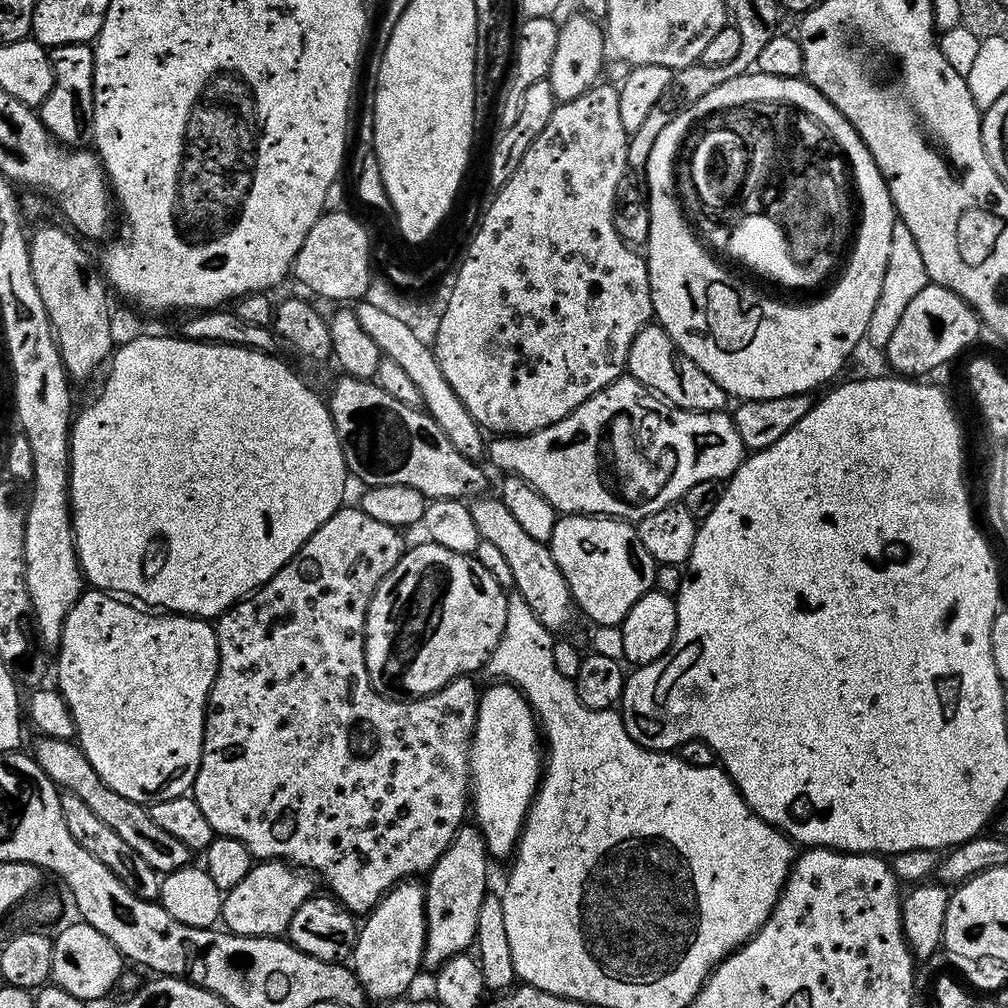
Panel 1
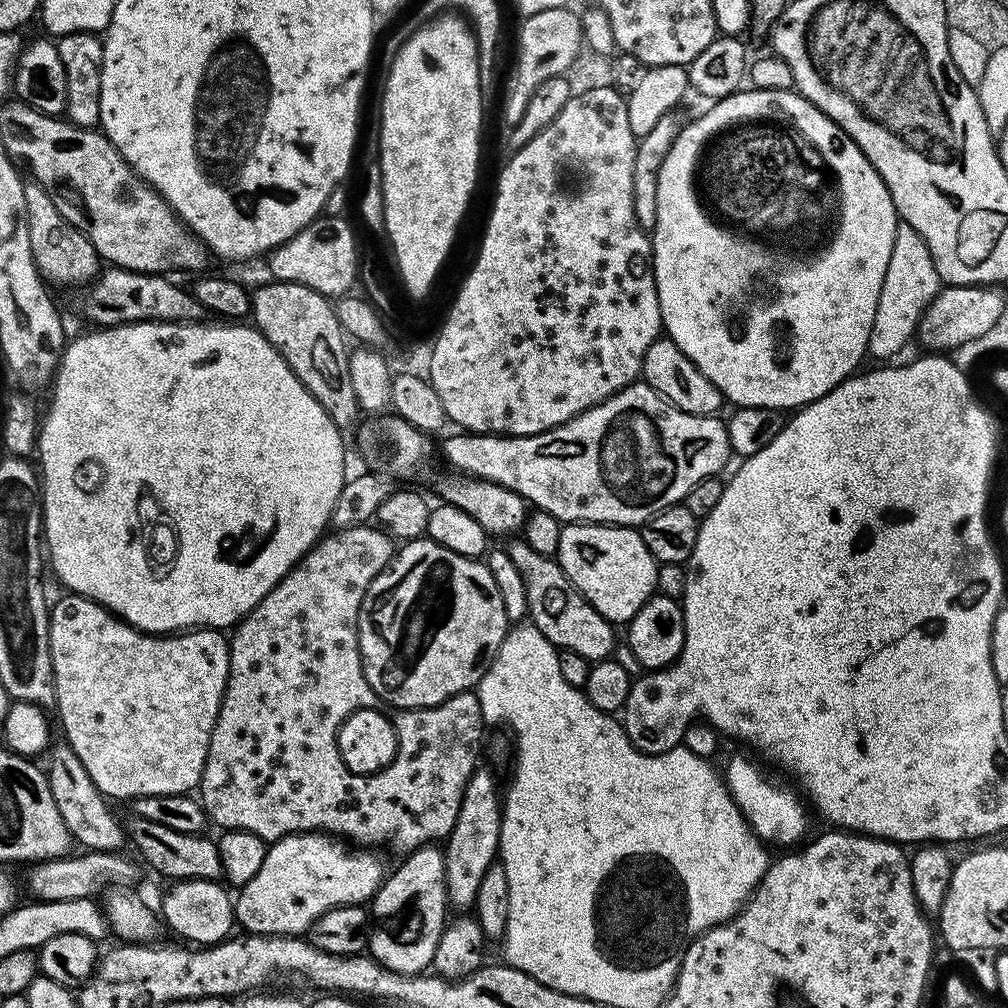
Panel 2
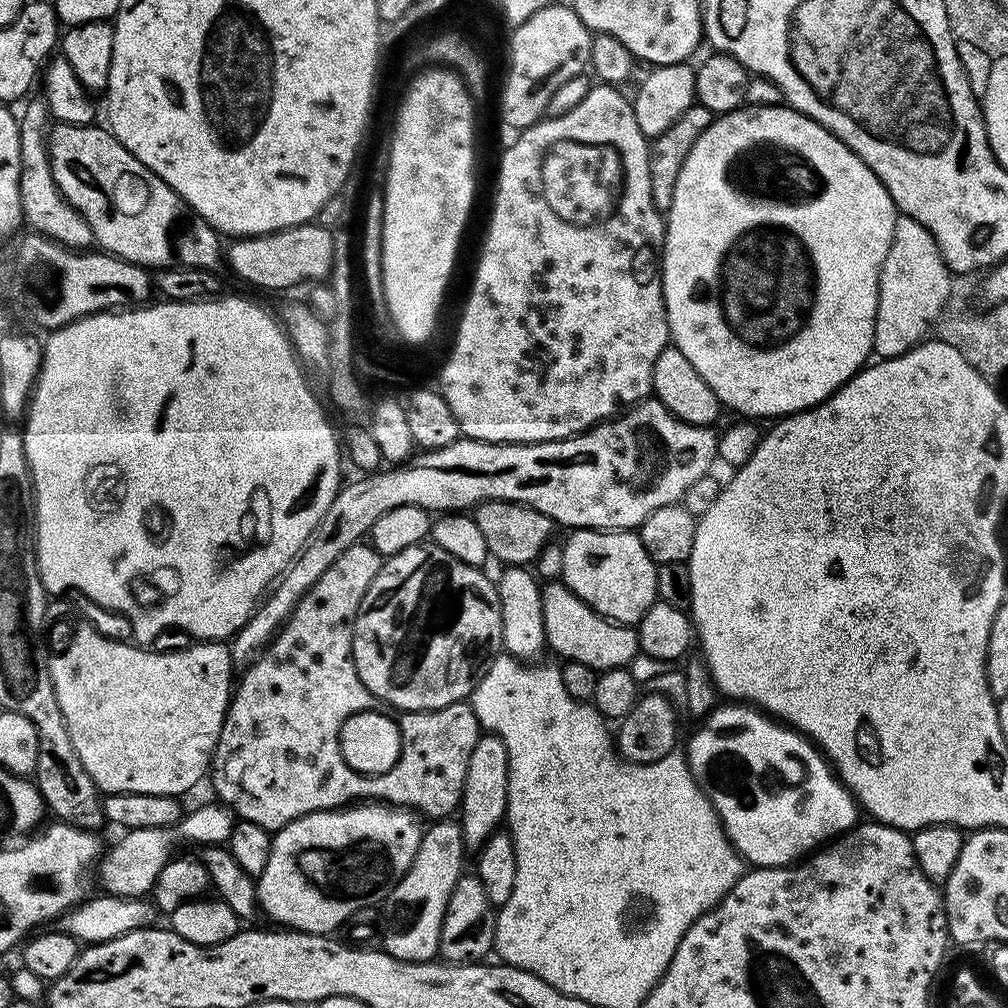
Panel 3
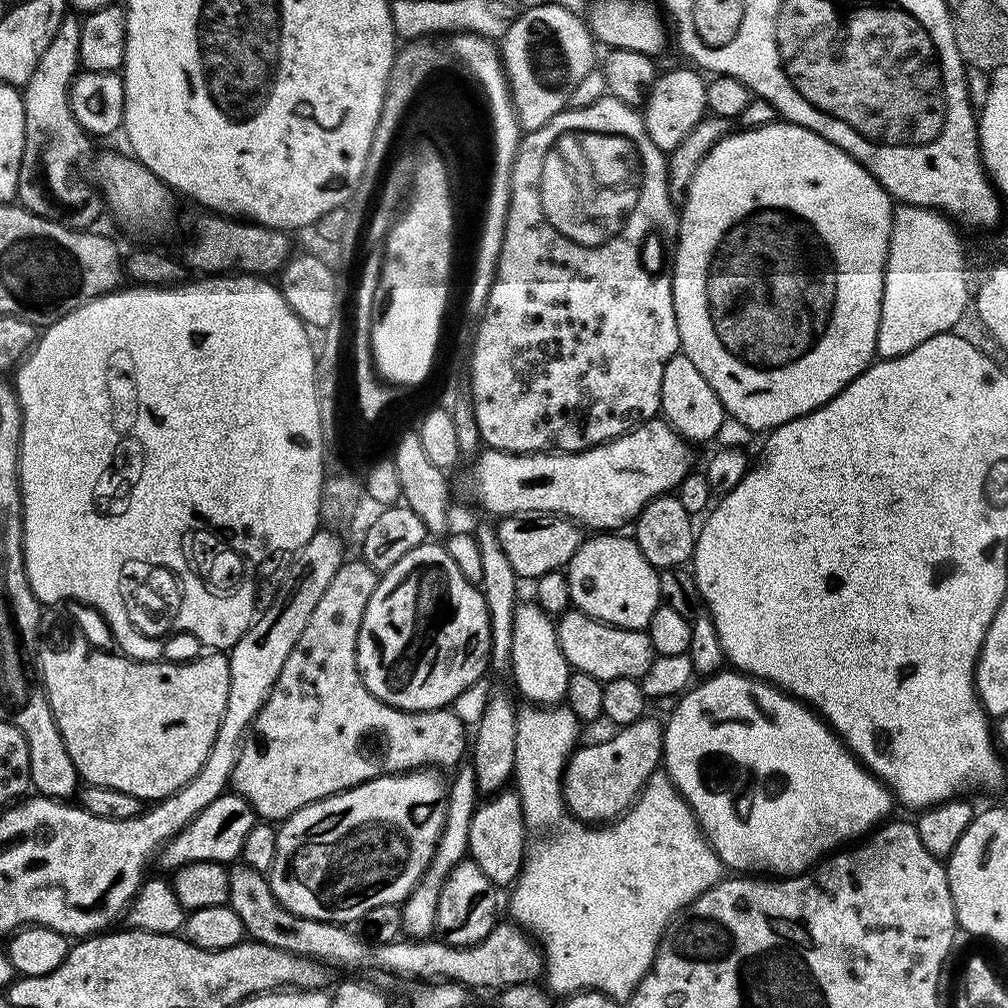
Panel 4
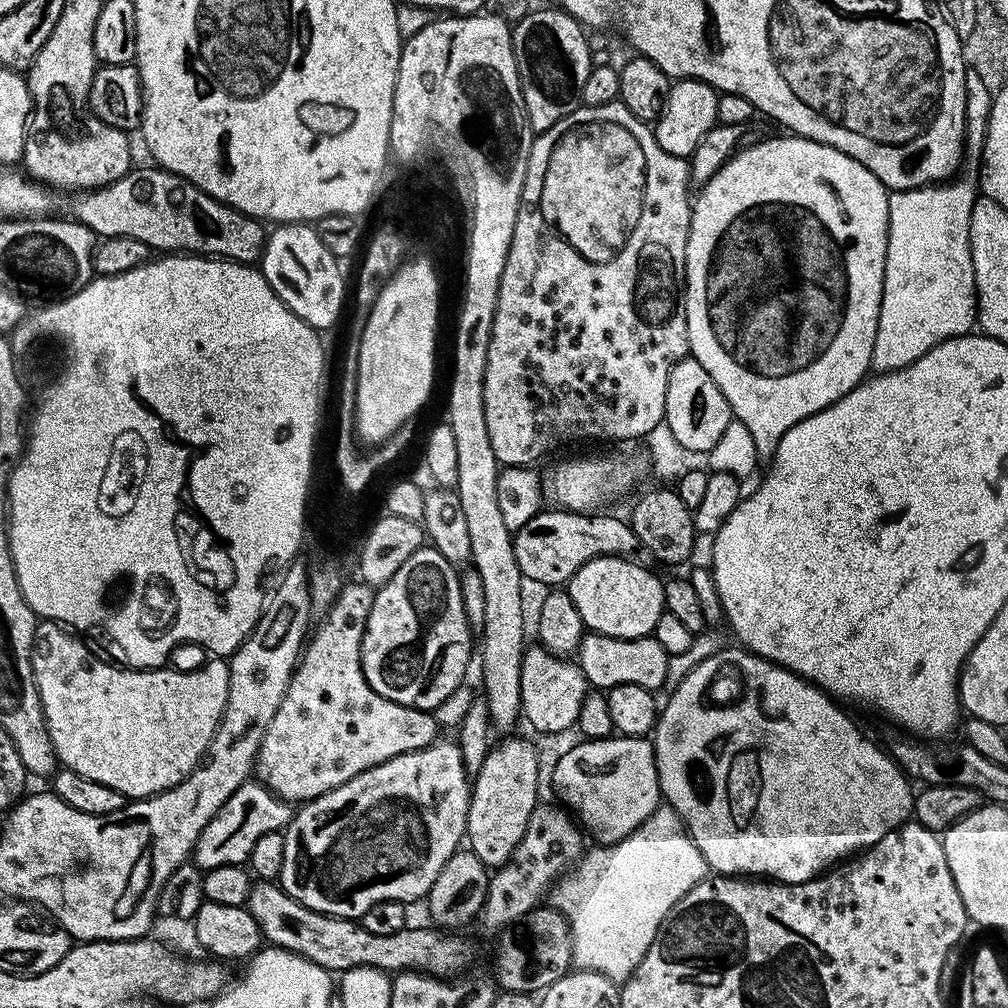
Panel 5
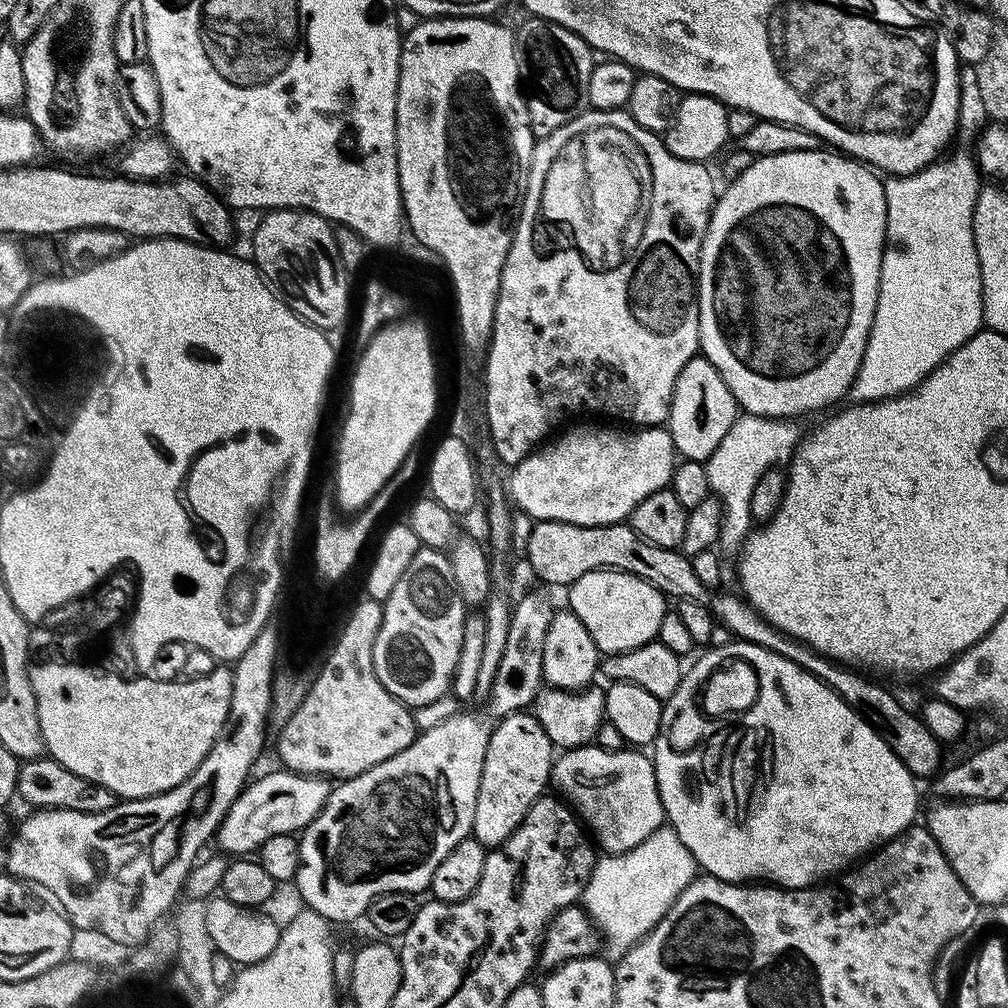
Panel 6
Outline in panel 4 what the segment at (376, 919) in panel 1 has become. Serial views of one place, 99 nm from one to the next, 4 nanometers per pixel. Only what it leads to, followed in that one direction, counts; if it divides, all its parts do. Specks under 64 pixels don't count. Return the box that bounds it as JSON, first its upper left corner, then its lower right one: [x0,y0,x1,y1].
[402,762,478,938]

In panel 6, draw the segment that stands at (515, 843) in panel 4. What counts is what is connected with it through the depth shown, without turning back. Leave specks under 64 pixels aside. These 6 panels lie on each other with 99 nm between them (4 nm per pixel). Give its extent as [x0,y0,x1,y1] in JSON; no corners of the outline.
[471,711,554,850]

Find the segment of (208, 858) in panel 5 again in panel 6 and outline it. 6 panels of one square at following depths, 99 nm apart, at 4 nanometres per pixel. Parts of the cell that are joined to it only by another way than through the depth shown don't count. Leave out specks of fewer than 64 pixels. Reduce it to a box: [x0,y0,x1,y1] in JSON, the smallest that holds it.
[214,770,330,858]

